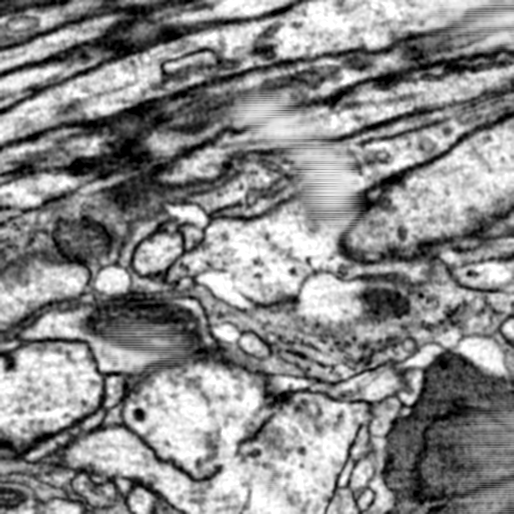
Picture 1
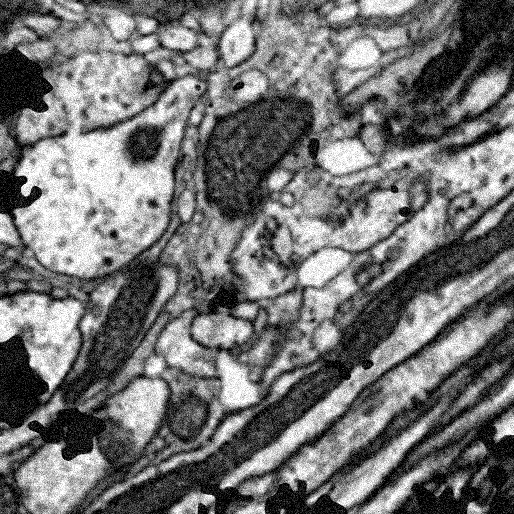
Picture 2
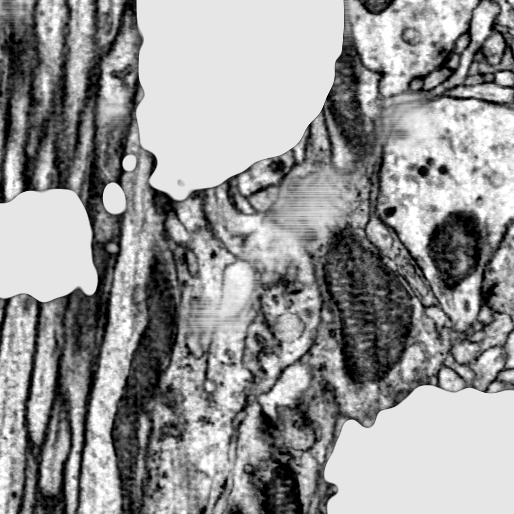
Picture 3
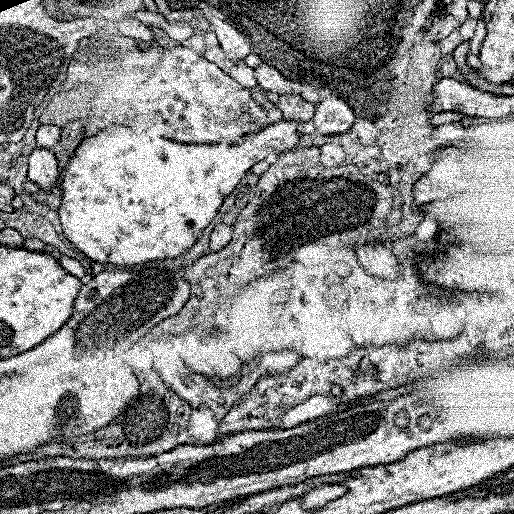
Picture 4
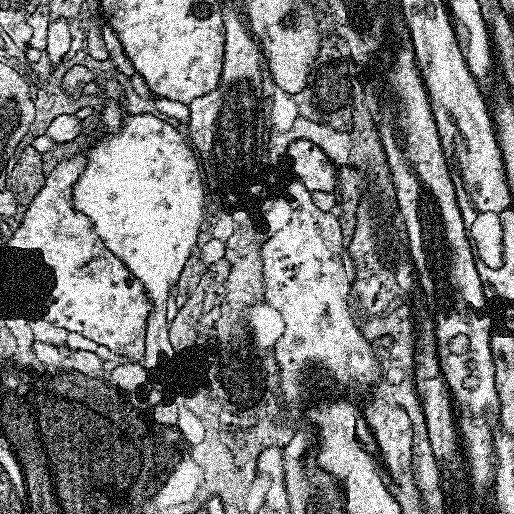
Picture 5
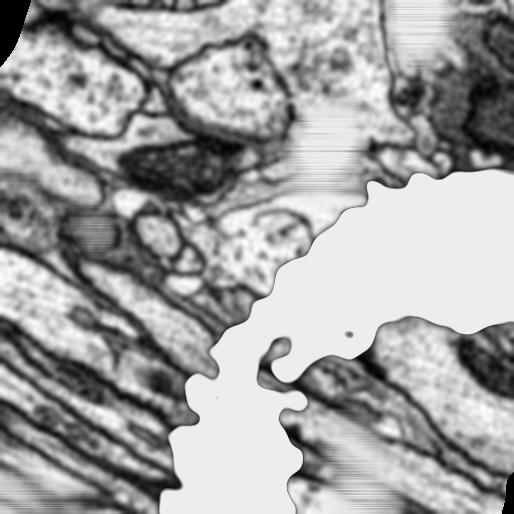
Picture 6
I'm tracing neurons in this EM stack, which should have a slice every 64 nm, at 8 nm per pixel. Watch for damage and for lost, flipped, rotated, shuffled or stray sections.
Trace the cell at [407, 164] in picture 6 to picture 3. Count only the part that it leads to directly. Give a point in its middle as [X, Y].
[431, 191]

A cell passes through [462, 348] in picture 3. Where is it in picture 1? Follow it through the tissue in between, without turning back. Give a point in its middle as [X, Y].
[384, 415]

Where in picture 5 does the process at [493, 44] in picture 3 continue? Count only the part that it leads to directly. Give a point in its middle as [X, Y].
[75, 79]

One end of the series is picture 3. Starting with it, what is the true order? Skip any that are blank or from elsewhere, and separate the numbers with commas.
3, 2, 4, 5, 1, 6

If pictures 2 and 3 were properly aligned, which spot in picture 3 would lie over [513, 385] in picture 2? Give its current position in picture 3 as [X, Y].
[17, 327]

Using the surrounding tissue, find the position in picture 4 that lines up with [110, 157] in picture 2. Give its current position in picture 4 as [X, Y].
[170, 163]

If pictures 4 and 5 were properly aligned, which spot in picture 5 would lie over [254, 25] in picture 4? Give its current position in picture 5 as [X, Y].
[43, 378]

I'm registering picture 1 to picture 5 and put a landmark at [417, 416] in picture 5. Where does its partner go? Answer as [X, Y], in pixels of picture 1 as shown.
[371, 132]

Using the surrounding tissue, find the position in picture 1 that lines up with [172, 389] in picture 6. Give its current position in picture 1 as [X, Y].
[201, 109]

